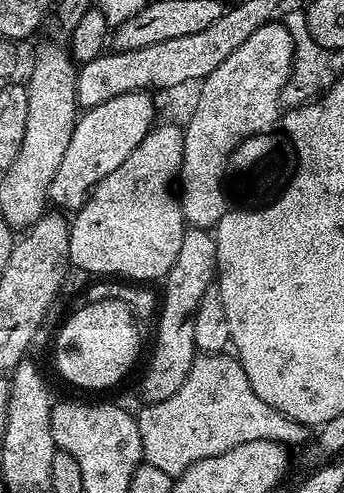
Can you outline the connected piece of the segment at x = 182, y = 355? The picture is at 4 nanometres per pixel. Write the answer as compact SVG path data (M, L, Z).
M188 228L186 232L183 234L183 238L181 239L181 251L177 251L177 259L175 260L175 266L168 271L165 284L167 286L164 287L163 293L161 289L161 304L157 309L157 322L159 321L159 326L155 329L155 350L151 353L151 362L147 365L147 370L143 373L143 401L150 403L152 405L156 405L157 403L161 403L165 399L170 399L171 396L177 395L177 391L181 391L181 383L185 383L185 378L189 375L189 367L193 367L193 363L195 362L195 358L197 356L197 350L195 348L195 344L193 343L193 315L197 315L197 303L201 303L201 295L205 295L205 291L208 287L213 284L217 277L217 247L215 246L214 236L208 230L205 229L192 229Z

